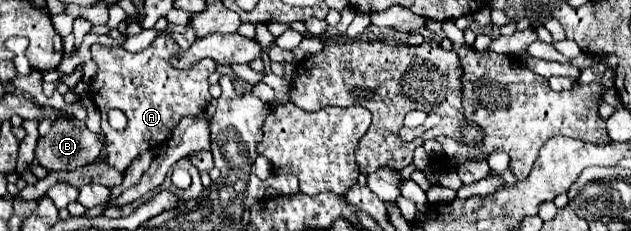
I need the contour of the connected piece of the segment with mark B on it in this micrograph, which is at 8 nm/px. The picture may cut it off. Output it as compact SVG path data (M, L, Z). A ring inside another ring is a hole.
M57 119L49 135L41 137L35 149L35 159L47 171L75 171L93 163L101 155L101 135L79 127L73 121Z

